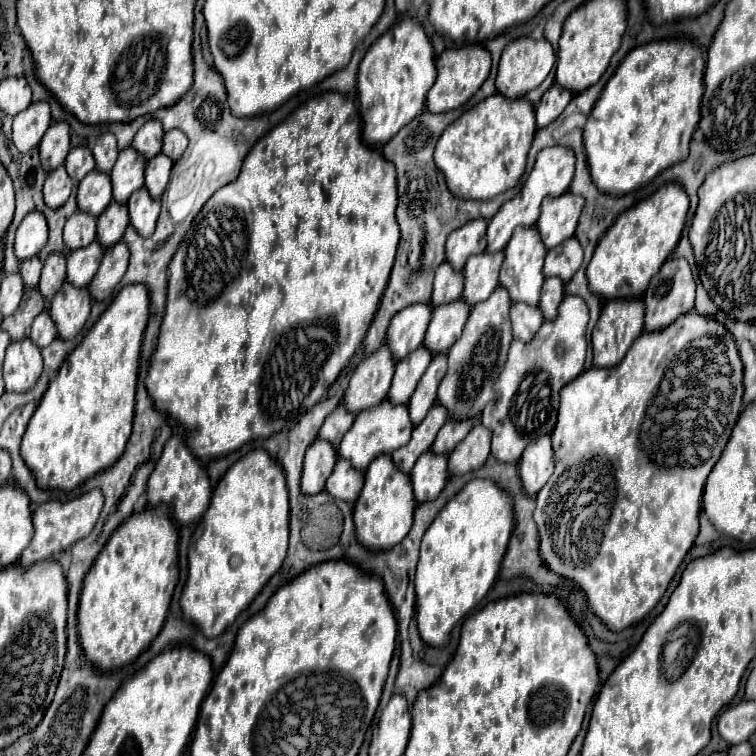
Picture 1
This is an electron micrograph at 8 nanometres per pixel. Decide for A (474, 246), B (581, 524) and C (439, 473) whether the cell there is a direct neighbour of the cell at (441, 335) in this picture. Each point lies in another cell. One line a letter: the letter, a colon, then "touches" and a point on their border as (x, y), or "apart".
A: apart
B: apart
C: apart

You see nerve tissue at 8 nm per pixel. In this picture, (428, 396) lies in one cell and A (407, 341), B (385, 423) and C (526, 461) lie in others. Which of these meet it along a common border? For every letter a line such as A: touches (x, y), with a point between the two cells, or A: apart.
A: apart
B: touches (409, 415)
C: apart

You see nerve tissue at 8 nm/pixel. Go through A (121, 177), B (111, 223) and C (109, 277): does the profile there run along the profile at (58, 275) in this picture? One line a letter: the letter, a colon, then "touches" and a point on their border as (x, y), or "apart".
A: apart
B: apart
C: apart

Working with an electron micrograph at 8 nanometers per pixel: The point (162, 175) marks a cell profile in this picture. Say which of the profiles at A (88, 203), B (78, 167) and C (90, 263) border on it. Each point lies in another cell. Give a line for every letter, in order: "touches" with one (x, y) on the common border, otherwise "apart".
A: apart
B: apart
C: apart

